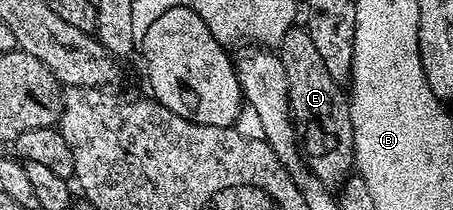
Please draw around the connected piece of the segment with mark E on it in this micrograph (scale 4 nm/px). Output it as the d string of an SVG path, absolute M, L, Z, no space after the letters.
M292 26L282 40L278 41L277 55L285 66L285 78L289 82L289 106L295 130L302 141L301 151L307 166L321 183L328 186L342 185L345 175L352 171L355 162L348 93L344 85L338 84L333 74L329 74L306 27Z

